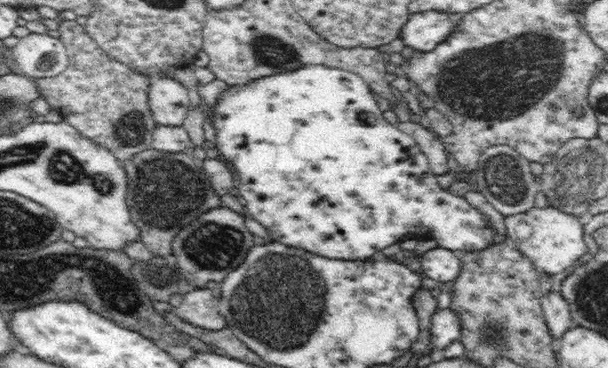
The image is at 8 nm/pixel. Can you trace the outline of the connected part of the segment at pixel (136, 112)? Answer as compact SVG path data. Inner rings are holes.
M93 38L89 43L85 41L85 45L79 51L69 51L69 49L66 51L71 62L67 69L55 77L43 77L35 80L41 97L62 114L64 122L75 126L83 137L90 138L92 142L106 147L120 161L129 160L135 153L151 149L157 124L148 107L150 77L132 72L126 64L121 64L111 58L100 49ZM97 77L105 77L105 83L83 83L83 81L97 79Z

